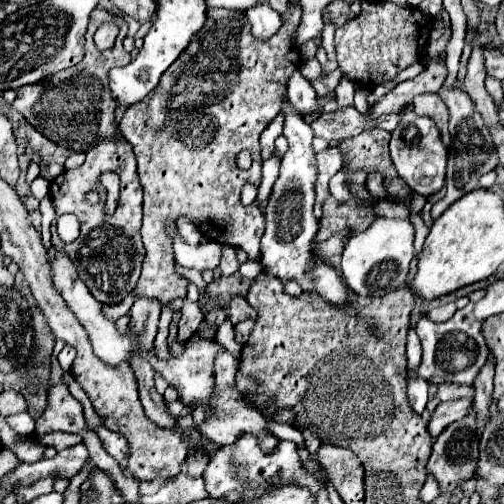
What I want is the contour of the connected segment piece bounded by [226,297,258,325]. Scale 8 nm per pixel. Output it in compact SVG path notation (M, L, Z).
M236 297L226 311L228 311L230 321L232 321L234 325L238 325L240 321L246 321L246 319L254 319L254 317L258 315L256 309L250 307L250 303L248 303L244 297Z

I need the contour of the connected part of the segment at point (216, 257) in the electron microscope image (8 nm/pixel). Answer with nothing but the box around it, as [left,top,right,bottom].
[174,233,222,273]

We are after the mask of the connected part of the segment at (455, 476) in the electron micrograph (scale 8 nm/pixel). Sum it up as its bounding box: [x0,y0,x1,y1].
[428,413,478,493]

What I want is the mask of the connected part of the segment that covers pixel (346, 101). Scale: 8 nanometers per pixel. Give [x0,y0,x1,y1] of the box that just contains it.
[335,76,355,107]

